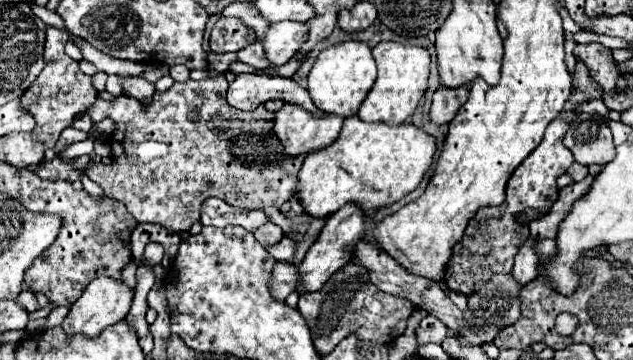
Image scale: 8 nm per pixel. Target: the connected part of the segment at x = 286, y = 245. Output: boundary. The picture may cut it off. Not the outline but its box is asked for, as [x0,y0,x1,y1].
[266,238,296,262]

